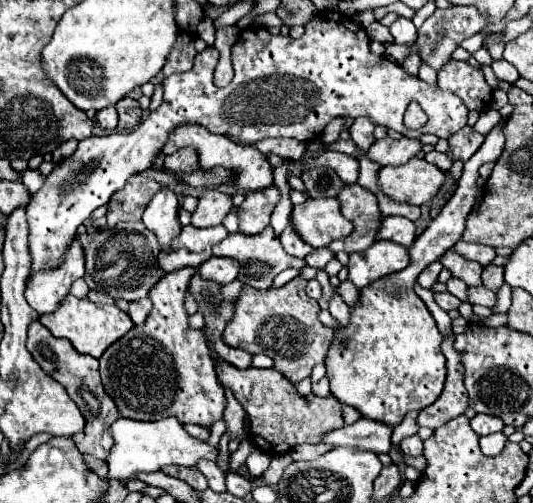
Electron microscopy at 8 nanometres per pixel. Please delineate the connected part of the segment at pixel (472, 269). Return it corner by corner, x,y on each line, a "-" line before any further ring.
447,250
439,260
453,276
461,278
467,286
481,286
483,266
479,262
471,262
461,254
457,254
455,250

